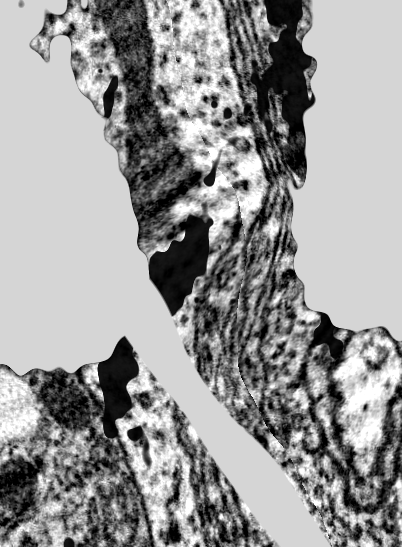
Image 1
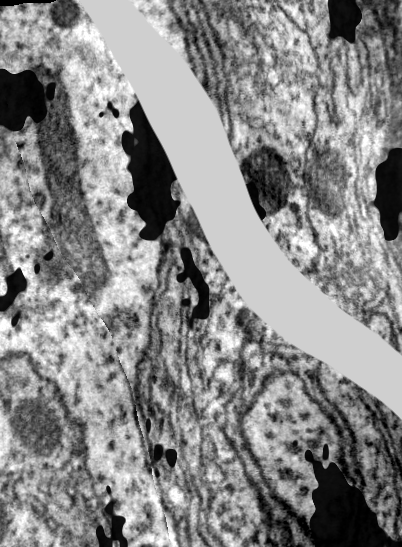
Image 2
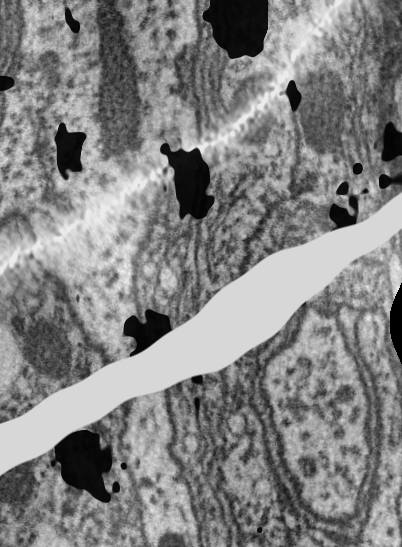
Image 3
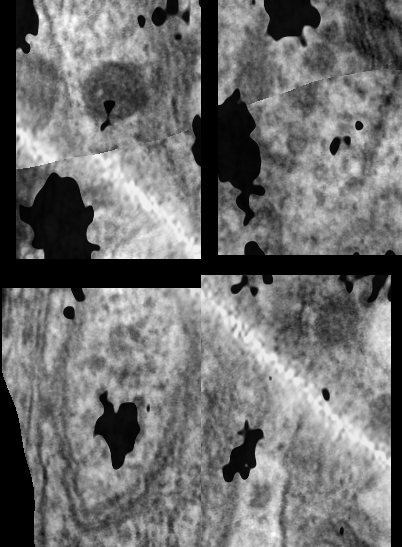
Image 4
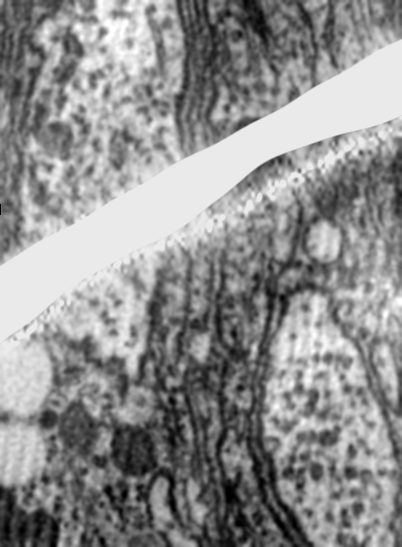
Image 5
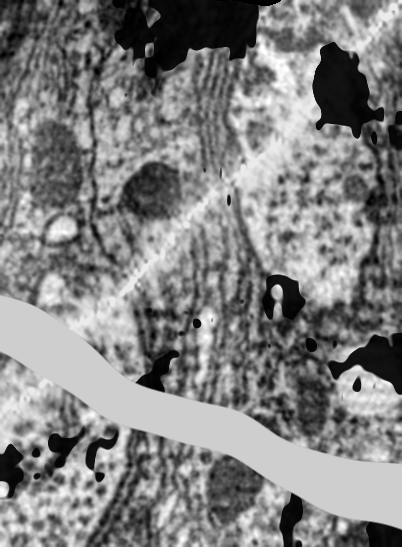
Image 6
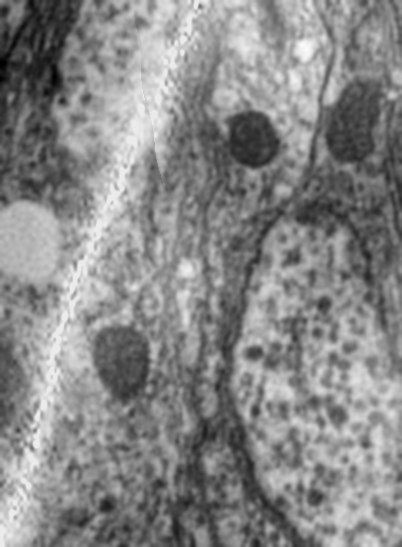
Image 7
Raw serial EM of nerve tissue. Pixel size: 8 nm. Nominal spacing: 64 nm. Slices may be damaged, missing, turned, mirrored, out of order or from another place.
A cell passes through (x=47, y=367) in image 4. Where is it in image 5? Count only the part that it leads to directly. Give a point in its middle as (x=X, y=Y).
(x=380, y=353)

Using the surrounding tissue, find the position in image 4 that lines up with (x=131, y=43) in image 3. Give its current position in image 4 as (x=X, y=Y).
(x=241, y=23)

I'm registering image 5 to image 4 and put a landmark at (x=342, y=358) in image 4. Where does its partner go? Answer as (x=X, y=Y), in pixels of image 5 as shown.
(x=76, y=471)

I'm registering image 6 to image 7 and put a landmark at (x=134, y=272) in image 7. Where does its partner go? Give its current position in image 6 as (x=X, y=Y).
(x=254, y=359)

